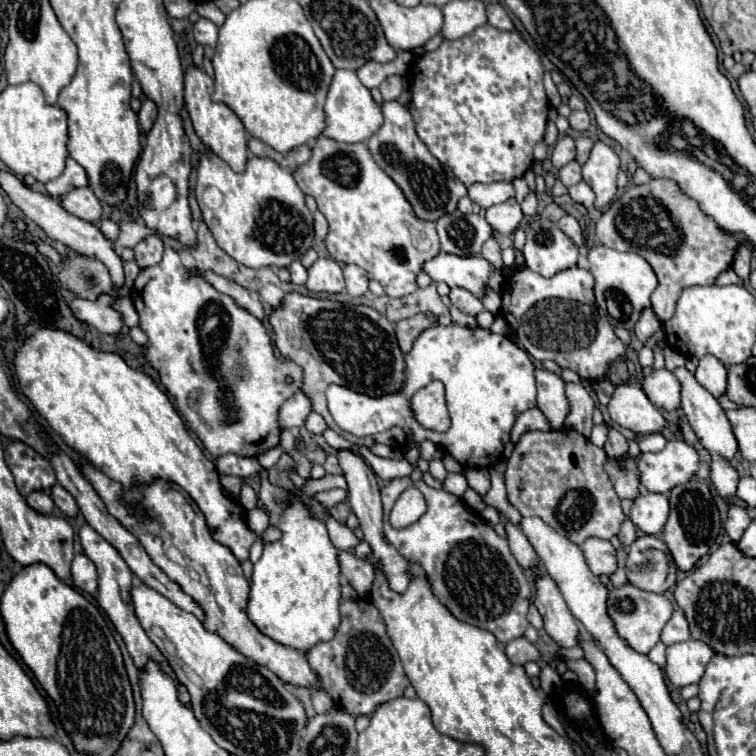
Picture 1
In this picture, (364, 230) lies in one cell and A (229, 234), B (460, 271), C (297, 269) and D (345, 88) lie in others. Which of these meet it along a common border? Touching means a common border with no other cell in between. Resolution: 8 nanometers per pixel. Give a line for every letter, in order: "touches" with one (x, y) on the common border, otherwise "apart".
A: touches (297, 184)
B: touches (428, 260)
C: apart
D: touches (342, 142)

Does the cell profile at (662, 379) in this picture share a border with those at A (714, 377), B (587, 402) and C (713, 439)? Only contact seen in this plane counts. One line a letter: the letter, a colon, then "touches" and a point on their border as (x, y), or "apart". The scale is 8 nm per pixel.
A: apart
B: apart
C: touches (680, 388)

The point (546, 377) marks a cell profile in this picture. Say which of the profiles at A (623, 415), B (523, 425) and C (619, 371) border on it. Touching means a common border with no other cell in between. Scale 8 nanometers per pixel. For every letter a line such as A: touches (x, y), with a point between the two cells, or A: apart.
A: apart
B: touches (545, 416)
C: apart

